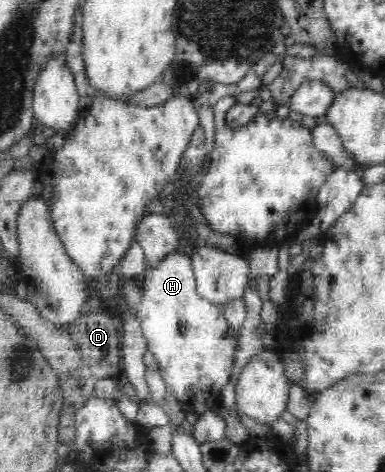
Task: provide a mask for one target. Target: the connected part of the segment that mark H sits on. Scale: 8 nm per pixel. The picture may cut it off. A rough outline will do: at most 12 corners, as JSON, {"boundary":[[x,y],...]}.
{"boundary":[[187,254],[143,284],[142,334],[199,442],[226,438],[238,334]]}

